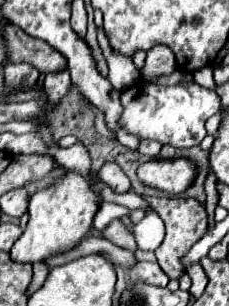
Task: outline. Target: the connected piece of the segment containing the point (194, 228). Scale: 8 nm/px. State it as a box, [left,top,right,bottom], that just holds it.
[143,197,207,279]

